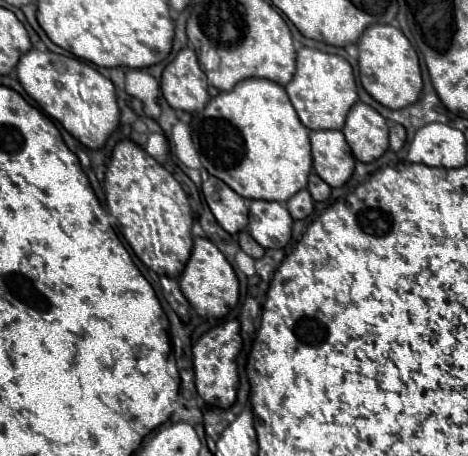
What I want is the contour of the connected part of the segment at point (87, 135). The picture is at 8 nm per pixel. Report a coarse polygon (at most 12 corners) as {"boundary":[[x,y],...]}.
{"boundary":[[30,49],[16,73],[48,117],[100,149],[114,85],[88,63]]}

